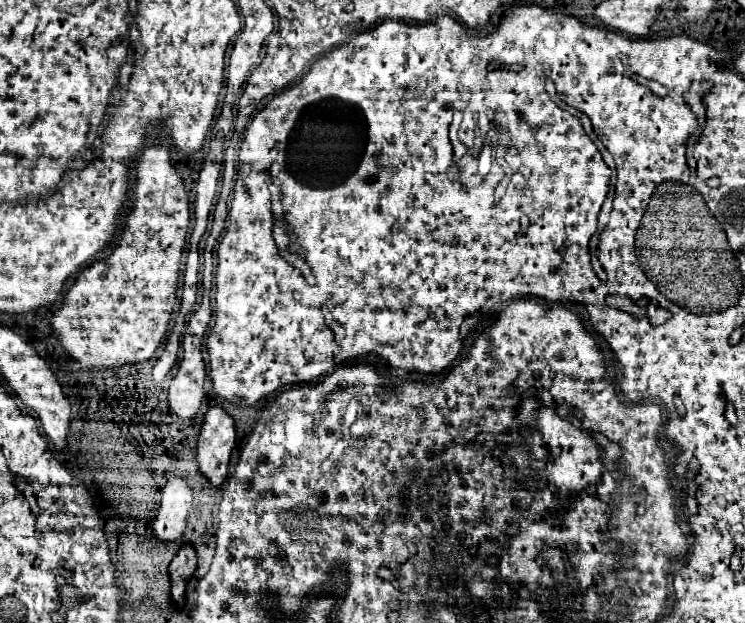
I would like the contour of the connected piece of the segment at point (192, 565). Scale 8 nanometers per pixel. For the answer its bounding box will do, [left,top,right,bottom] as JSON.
[170,543,198,607]

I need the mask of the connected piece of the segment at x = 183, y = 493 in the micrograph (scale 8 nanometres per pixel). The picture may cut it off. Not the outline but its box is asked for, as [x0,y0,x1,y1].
[152,475,194,541]

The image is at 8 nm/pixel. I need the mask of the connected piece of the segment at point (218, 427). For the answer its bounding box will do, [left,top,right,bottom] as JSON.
[196,405,236,485]

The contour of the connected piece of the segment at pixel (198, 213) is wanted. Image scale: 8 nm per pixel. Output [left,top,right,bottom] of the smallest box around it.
[189,162,220,241]

